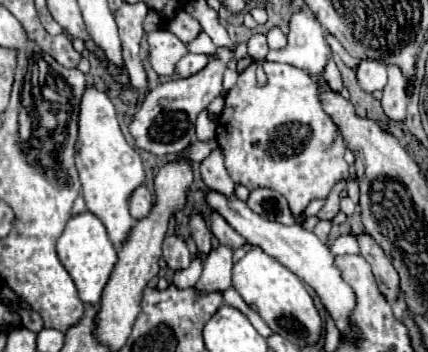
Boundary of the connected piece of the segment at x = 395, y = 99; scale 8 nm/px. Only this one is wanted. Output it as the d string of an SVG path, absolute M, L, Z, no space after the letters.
M388 64L388 84L384 86L382 108L388 118L404 120L406 118L406 102L408 102L408 78L402 76L402 70L396 64Z

